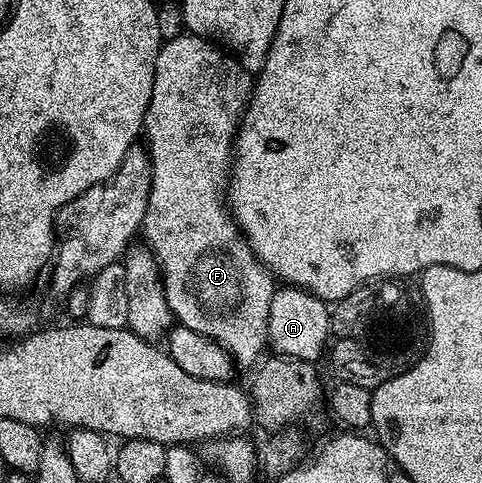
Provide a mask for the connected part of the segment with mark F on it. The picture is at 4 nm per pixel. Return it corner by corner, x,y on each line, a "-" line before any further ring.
181,34
172,40
164,40
158,50
158,58
154,62
154,86
150,94
150,106
144,115
142,129
142,136
146,141
148,150
148,161
152,164
152,185
149,188
148,205
142,225
142,237
144,236
143,243
152,252
152,257
155,258
156,264
160,268
160,279
164,286
166,302
170,306
173,317
183,327
194,330
198,334
210,338
218,346
222,346
232,355
232,359
237,365
252,363
252,365
255,365
261,359
260,351
265,351
268,342
268,315
270,314
270,302
274,291
272,273
261,264
259,258
252,252
251,246
244,239
244,233
232,219
231,211
226,203
234,137
236,129
240,126
240,117
243,116
245,108
248,107
248,100
252,97
253,87
253,73
247,72
240,65
240,61
235,55
221,50
213,41
203,36
191,34

